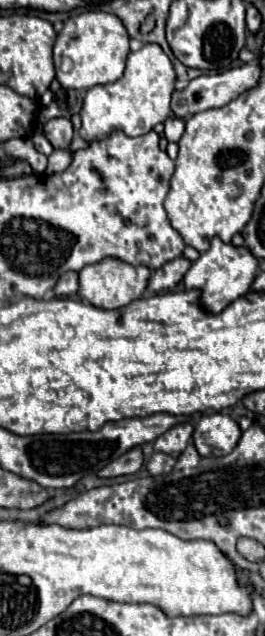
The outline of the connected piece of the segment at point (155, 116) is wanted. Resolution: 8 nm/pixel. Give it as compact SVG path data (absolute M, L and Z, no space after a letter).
M146 43L142 49L128 55L122 79L108 85L96 85L86 91L84 105L80 109L80 137L90 143L96 139L104 139L118 127L124 129L124 133L130 137L148 133L156 123L164 123L170 117L170 97L174 91L174 81L176 73L168 55L160 45Z

